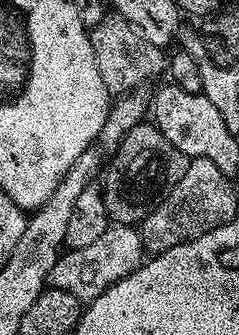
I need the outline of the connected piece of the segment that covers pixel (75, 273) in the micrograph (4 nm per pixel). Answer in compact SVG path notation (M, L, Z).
M112 225L93 245L84 245L84 249L69 248L59 255L56 265L52 265L49 286L64 289L72 297L89 301L100 297L116 281L128 277L144 262L144 248L139 228L134 225Z

